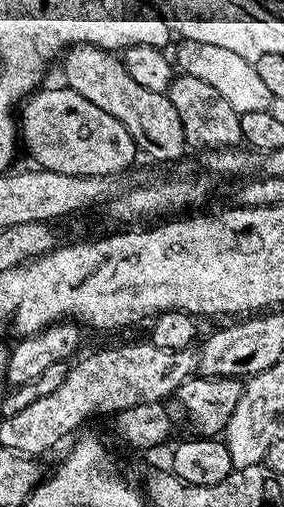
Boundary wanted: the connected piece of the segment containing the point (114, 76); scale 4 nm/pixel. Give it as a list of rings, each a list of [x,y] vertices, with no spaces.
[[[75,44],[64,53],[60,64],[61,72],[65,75],[64,87],[75,90],[75,94],[83,94],[87,102],[92,102],[94,106],[99,106],[99,110],[111,114],[111,118],[123,122],[127,134],[131,134],[144,155],[146,152],[151,159],[169,164],[187,152],[183,121],[175,106],[171,106],[168,95],[138,86],[131,74],[127,74],[127,66],[123,66],[118,53],[94,44]]]

